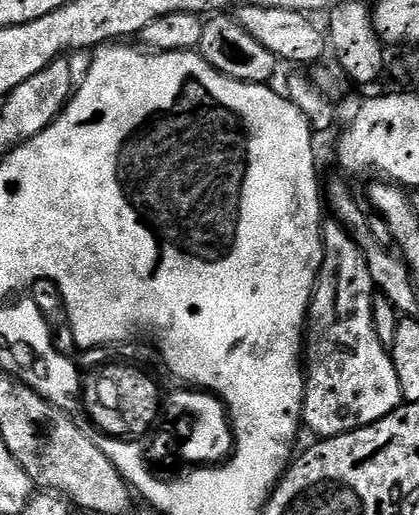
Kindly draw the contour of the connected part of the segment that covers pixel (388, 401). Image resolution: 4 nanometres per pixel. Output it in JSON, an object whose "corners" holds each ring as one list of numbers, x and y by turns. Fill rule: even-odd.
{"corners":[[329,217,321,224,321,244,323,245,323,261,317,274,317,283,313,287,313,297,309,301,309,314,307,316,307,342,303,347,303,367,305,370,305,396,301,406,301,417,306,428,314,431,314,436,330,439,336,435,342,435,348,431,354,431,360,427,370,427,378,423,387,413,391,413,401,406,403,400,399,389,399,373,395,373,393,356,379,341,379,333,375,333,375,321,373,320,373,296,375,288,371,281,371,269,367,269,367,257,359,249,359,245,349,234,342,229,336,219]]}

